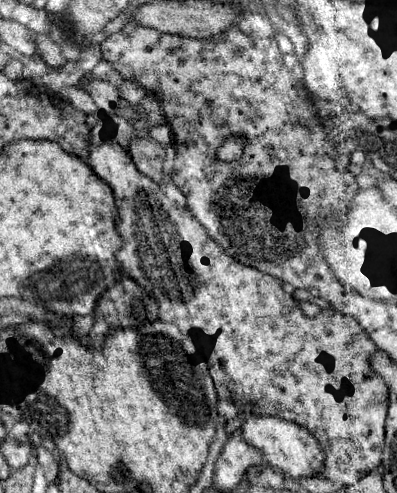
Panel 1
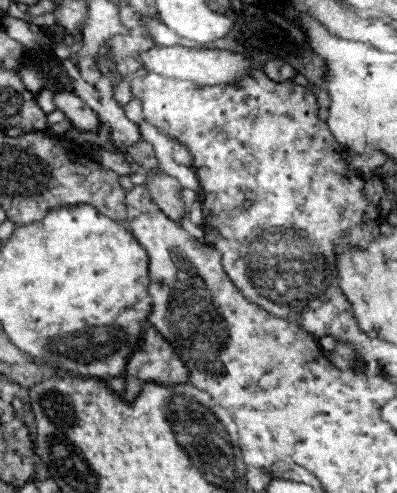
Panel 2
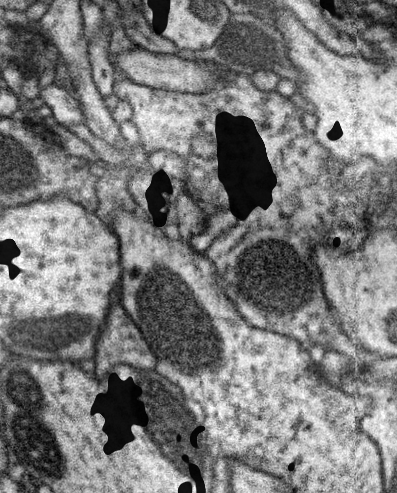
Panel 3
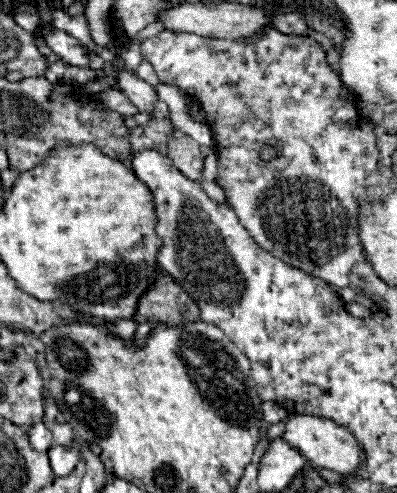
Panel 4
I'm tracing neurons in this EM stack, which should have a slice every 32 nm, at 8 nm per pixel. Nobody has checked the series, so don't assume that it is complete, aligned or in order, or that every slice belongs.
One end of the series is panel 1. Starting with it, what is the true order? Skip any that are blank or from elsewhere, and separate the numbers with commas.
1, 4, 2, 3

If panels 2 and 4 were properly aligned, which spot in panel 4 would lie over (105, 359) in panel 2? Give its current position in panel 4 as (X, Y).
(113, 299)

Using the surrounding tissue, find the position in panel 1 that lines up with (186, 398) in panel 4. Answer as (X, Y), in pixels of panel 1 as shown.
(141, 395)

